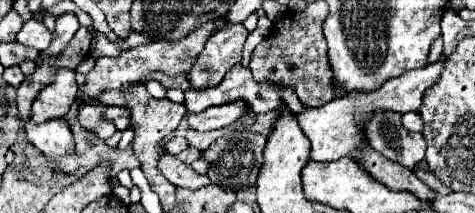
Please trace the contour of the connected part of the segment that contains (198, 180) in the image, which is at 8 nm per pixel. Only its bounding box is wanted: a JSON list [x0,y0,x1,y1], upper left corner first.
[160,153,212,191]

